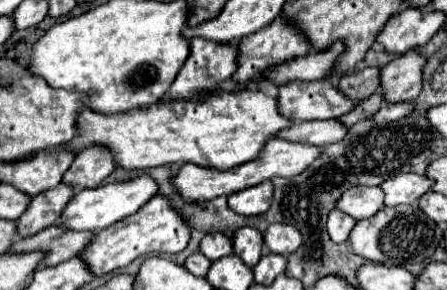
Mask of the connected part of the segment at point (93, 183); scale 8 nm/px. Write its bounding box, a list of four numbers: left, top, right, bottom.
[63,145,115,189]

